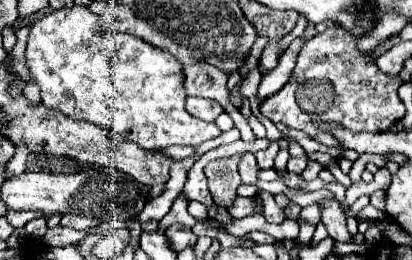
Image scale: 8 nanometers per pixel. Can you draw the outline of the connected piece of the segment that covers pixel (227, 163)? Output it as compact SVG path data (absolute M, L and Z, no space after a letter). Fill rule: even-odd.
M234 154L230 158L218 158L210 164L206 164L204 174L208 178L208 188L210 194L214 198L214 204L230 208L234 204L234 200L238 198L238 186L240 182L240 174L238 174L238 162L240 162L240 154Z

